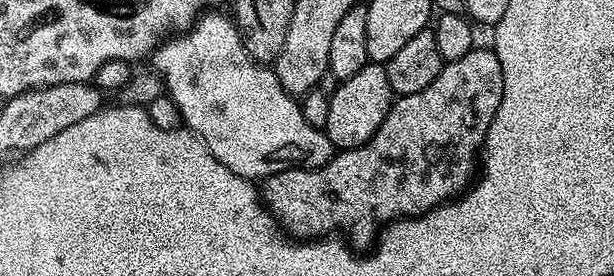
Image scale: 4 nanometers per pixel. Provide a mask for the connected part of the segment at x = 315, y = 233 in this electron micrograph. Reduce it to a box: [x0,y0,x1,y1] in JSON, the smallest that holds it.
[261,46,503,249]

